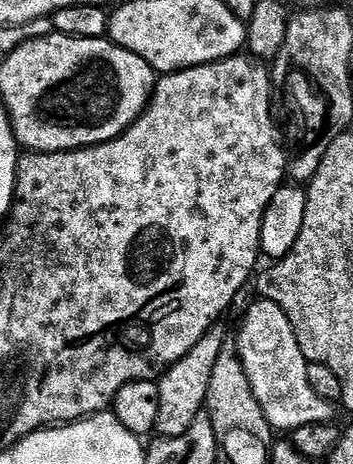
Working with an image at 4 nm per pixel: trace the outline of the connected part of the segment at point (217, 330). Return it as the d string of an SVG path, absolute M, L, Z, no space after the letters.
M219 322L206 332L204 338L193 347L184 359L167 369L159 388L161 390L159 433L166 437L176 437L190 428L192 422L203 413L202 399L208 399L211 380L214 379L216 364L225 353L228 330Z

